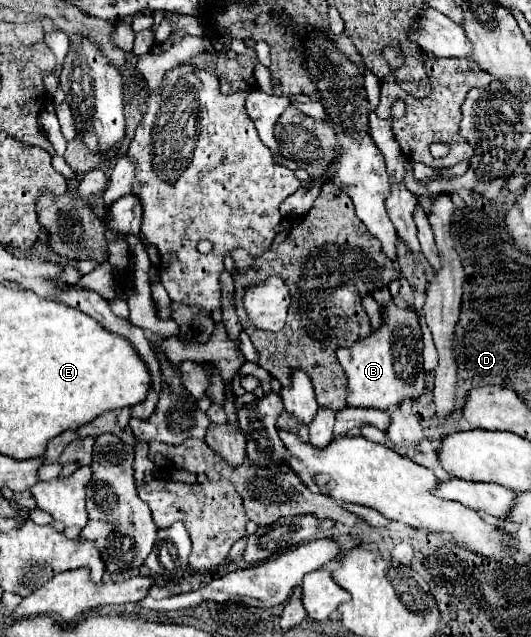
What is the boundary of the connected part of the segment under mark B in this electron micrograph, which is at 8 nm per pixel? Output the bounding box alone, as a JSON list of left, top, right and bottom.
[337,298,425,410]

